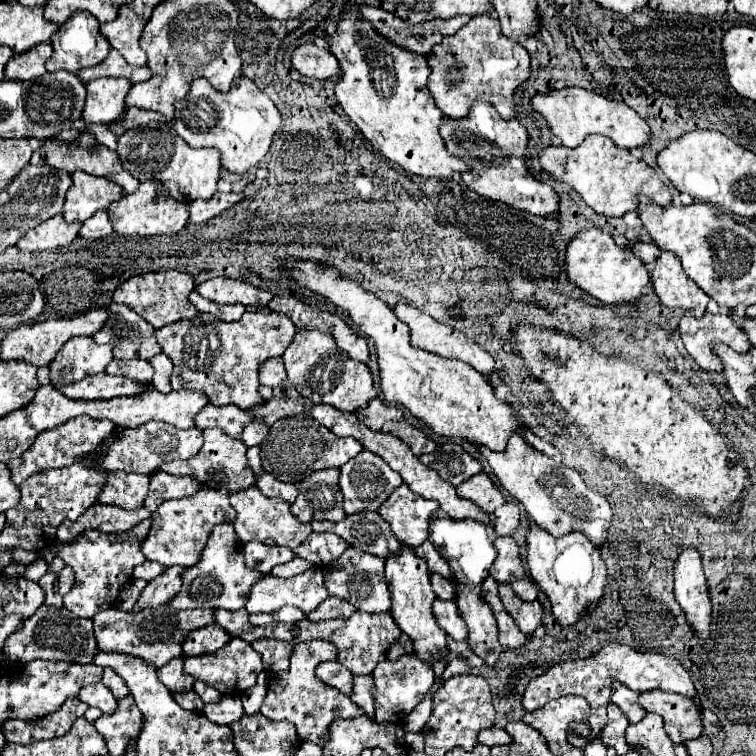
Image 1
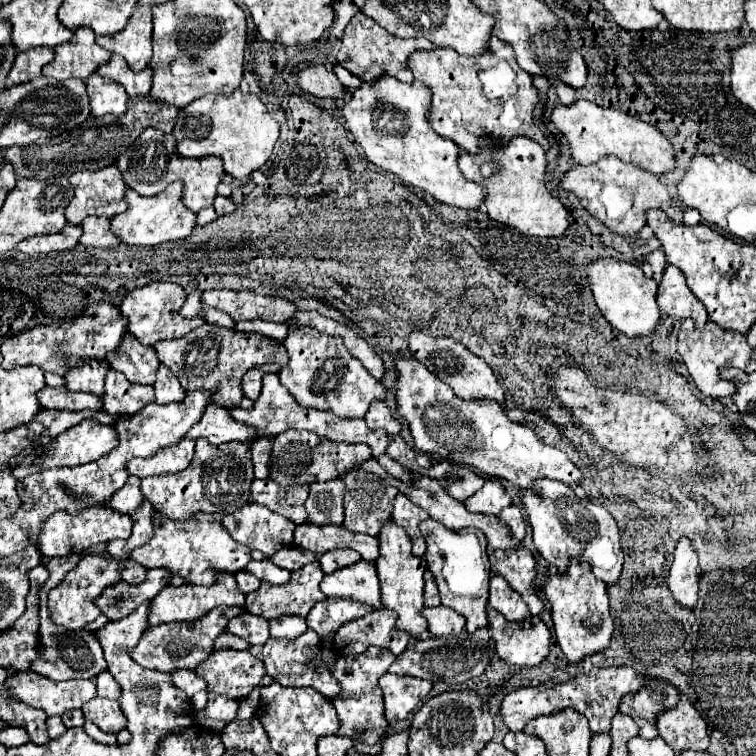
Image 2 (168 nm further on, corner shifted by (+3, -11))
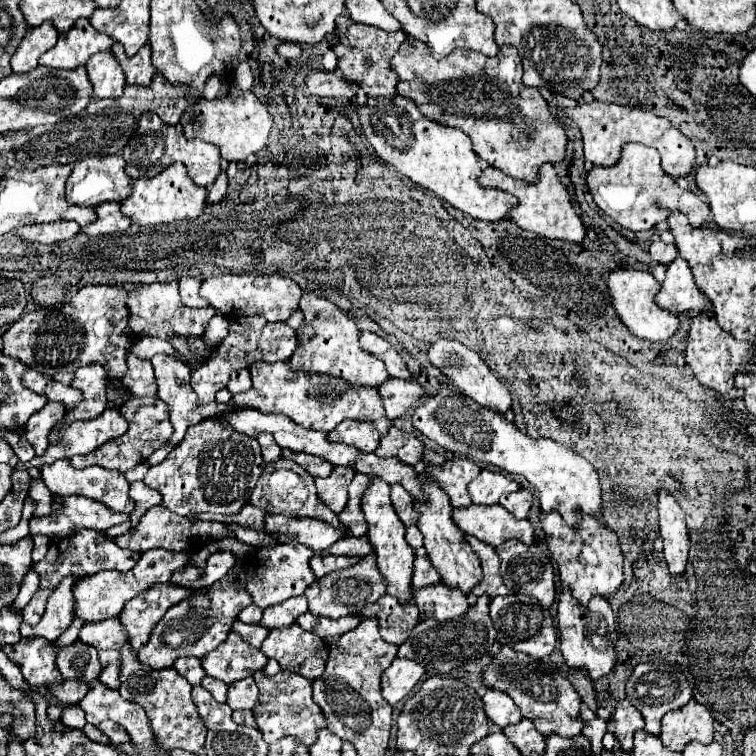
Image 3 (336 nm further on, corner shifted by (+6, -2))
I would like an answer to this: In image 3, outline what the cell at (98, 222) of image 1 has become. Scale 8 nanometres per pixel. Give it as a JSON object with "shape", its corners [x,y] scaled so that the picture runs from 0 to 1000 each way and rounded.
{"shape":[[[138,267],[127,272],[127,291],[108,302],[116,312],[140,312],[151,307],[164,307],[172,299],[172,291],[159,280],[156,267]]]}

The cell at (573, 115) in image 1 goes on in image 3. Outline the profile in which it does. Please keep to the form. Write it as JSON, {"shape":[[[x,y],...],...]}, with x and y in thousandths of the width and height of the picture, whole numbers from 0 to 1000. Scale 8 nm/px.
{"shape":[[[794,132],[767,135],[765,140],[749,143],[746,148],[751,156],[757,156],[765,164],[765,169],[770,175],[772,212],[778,217],[810,220],[820,209],[820,196],[828,188],[847,188],[847,190],[862,193],[873,201],[876,225],[892,238],[913,230],[913,225],[918,220],[921,201],[918,201],[915,188],[899,172],[894,172],[884,156],[873,156],[873,153],[865,153],[862,148],[852,148],[844,143],[820,140],[820,138],[810,138],[810,135],[794,135]]]}

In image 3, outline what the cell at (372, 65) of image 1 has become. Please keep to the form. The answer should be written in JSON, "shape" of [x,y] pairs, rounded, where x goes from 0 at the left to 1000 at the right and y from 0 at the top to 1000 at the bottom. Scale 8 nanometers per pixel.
{"shape":[[[526,124],[519,132],[487,127],[484,140],[474,140],[471,148],[479,172],[487,180],[487,190],[508,214],[521,220],[545,241],[566,249],[601,275],[643,294],[659,294],[661,288],[669,288],[672,278],[680,272],[680,262],[675,257],[638,249],[632,243],[638,222],[622,193],[622,183],[611,172],[558,153],[548,135]]]}

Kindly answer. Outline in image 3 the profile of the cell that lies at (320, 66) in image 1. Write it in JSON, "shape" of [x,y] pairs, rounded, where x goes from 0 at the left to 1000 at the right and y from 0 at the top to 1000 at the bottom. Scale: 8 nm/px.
{"shape":[[[413,93],[405,101],[405,116],[410,119],[410,124],[418,124],[418,127],[439,127],[439,130],[468,127],[468,122],[463,119],[460,108],[452,101],[431,93]]]}

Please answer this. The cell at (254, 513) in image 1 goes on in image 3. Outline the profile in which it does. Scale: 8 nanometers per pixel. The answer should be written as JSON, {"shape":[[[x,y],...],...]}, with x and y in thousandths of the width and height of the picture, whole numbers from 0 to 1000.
{"shape":[[[325,667],[317,677],[312,680],[291,680],[291,683],[280,683],[280,688],[288,688],[294,693],[315,693],[320,698],[333,698],[333,701],[349,701],[349,685],[354,683],[354,677],[349,672],[339,672],[333,667]]]}

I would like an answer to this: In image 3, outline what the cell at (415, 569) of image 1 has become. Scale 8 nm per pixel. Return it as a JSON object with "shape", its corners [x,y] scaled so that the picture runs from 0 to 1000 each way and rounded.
{"shape":[[[492,632],[492,643],[479,656],[479,675],[487,690],[487,714],[500,738],[500,754],[511,767],[513,786],[526,791],[526,796],[540,799],[545,794],[545,746],[548,746],[548,725],[534,712],[534,693],[524,683],[521,669],[516,664],[516,643],[503,632]]]}

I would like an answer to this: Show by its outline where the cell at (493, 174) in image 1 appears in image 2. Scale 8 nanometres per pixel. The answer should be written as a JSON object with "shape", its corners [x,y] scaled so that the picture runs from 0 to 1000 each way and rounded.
{"shape":[[[679,181],[673,192],[660,200],[642,200],[634,205],[610,202],[607,221],[618,237],[644,250],[642,274],[649,290],[681,300],[692,311],[708,311],[708,313],[747,311],[753,300],[750,276],[721,247],[724,213],[721,213],[721,200],[710,187],[697,181]]]}

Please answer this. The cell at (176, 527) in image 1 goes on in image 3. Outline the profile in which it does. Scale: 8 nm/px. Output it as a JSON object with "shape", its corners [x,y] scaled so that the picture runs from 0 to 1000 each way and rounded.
{"shape":[[[209,667],[209,669],[201,669],[190,680],[188,690],[183,693],[183,701],[172,701],[172,704],[156,709],[151,717],[156,722],[177,728],[177,730],[193,730],[201,725],[217,725],[217,728],[230,728],[230,730],[262,730],[270,722],[275,722],[278,717],[288,717],[296,712],[310,712],[310,704],[304,704],[302,696],[296,696],[291,690],[278,690],[278,688],[243,685]]]}

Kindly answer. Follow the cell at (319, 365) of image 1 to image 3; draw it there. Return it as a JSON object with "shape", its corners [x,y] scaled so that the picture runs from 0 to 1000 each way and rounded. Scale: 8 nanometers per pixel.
{"shape":[[[402,389],[397,394],[397,410],[402,415],[402,426],[415,434],[415,444],[407,452],[399,452],[384,474],[384,487],[392,492],[413,492],[413,495],[437,495],[452,500],[463,511],[503,511],[516,497],[508,487],[508,479],[484,468],[474,458],[474,442],[468,423],[460,421],[444,402],[418,389]]]}

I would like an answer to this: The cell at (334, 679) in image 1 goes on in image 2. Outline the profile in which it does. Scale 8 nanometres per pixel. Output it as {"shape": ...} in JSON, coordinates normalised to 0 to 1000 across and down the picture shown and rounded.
{"shape":[[[406,835],[393,845],[356,845],[351,853],[343,856],[332,856],[332,864],[337,869],[343,869],[345,874],[351,874],[356,893],[369,901],[372,906],[382,909],[382,906],[398,906],[398,909],[417,909],[425,919],[430,919],[433,925],[440,925],[448,919],[448,903],[446,898],[440,898],[440,893],[435,890],[433,882],[414,882],[411,874],[417,872],[419,864],[425,864],[427,851],[422,848],[422,840],[417,835]]]}

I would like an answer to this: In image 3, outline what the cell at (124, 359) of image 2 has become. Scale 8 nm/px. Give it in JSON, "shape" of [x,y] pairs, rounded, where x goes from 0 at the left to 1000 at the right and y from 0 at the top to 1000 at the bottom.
{"shape":[[[169,463],[169,492],[164,495],[161,505],[169,511],[175,524],[201,524],[206,526],[206,503],[204,503],[204,489],[196,476],[183,474]]]}

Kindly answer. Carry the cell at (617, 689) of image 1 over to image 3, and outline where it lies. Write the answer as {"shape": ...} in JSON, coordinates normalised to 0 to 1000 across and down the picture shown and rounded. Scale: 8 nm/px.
{"shape":[[[844,878],[836,889],[836,894],[828,902],[828,923],[836,929],[839,937],[847,939],[847,944],[852,947],[852,966],[870,974],[873,971],[873,952],[881,942],[902,937],[913,923],[915,923],[915,910],[907,899],[907,894],[897,886],[892,886],[889,881],[878,881],[878,878]]]}

